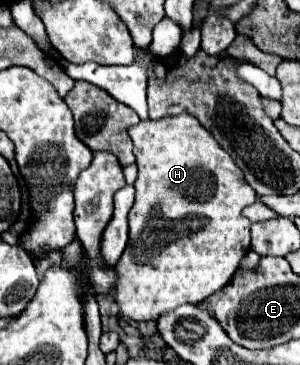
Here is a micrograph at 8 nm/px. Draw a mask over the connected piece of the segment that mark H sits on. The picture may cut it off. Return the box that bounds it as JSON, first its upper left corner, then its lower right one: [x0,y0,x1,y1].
[115,114,257,320]

